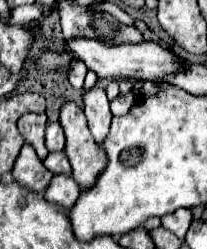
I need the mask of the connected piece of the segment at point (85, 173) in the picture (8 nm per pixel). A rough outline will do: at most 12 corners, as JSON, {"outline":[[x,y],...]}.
{"outline":[[64,104],[60,124],[72,178],[96,184],[106,152],[94,142],[82,108]]}

